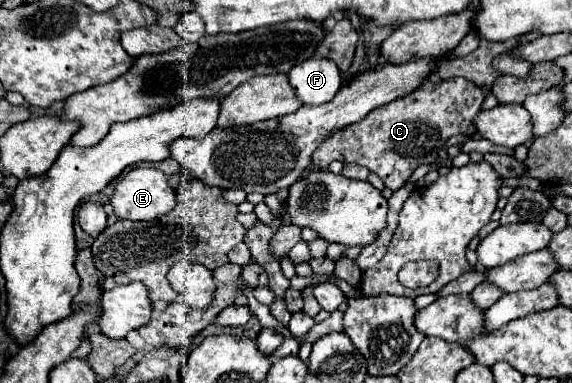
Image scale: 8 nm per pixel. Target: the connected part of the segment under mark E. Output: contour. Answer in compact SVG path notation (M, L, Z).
M138 166L130 170L118 184L110 198L110 204L114 208L114 214L120 220L154 220L164 214L168 214L176 206L176 192L168 186L166 174L162 174L156 168Z

